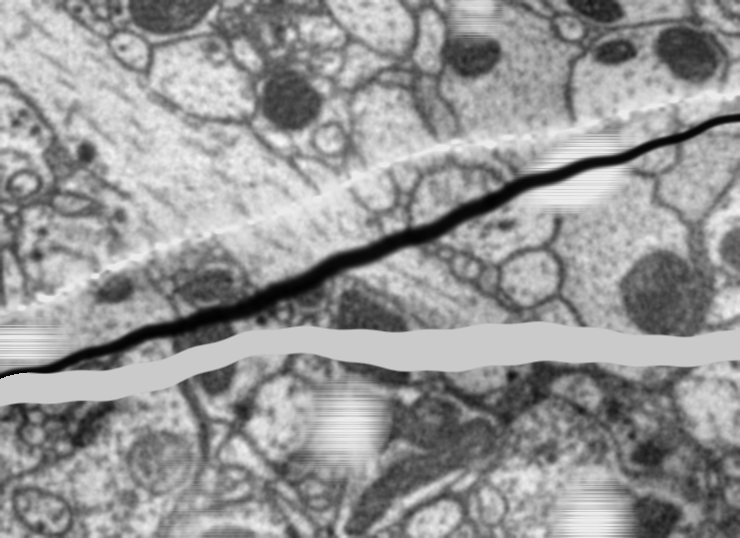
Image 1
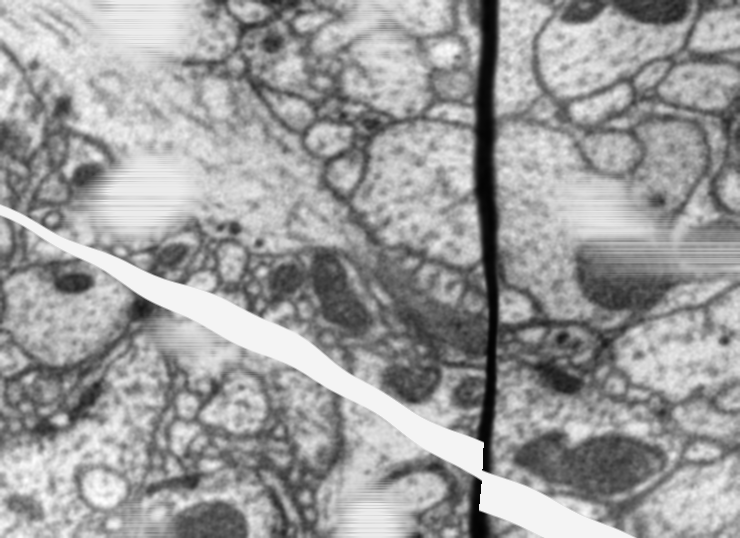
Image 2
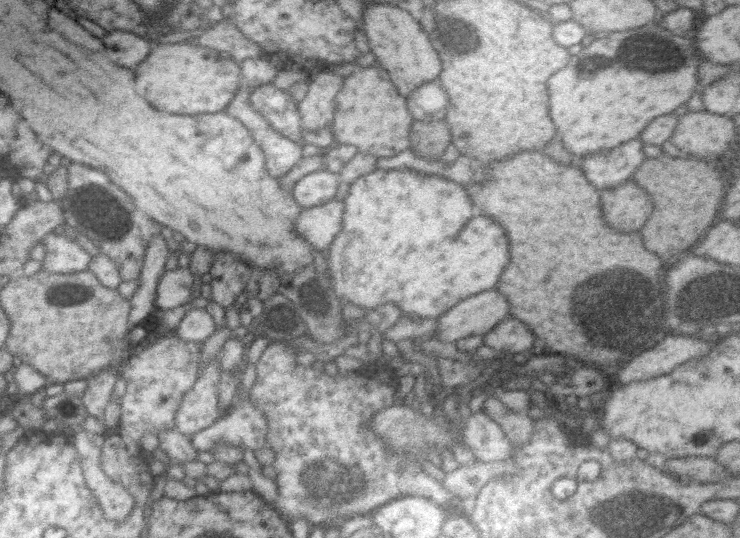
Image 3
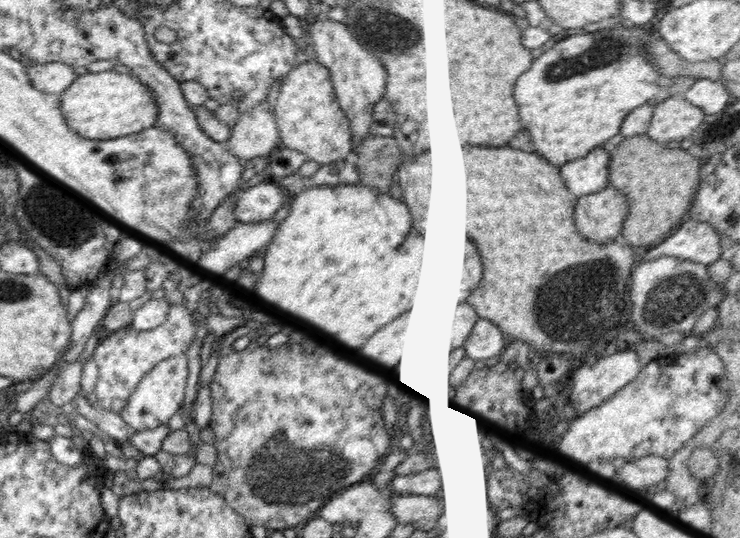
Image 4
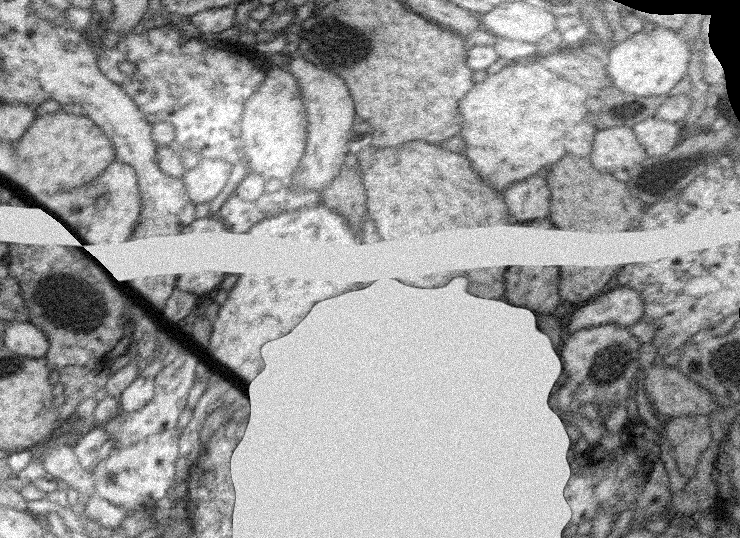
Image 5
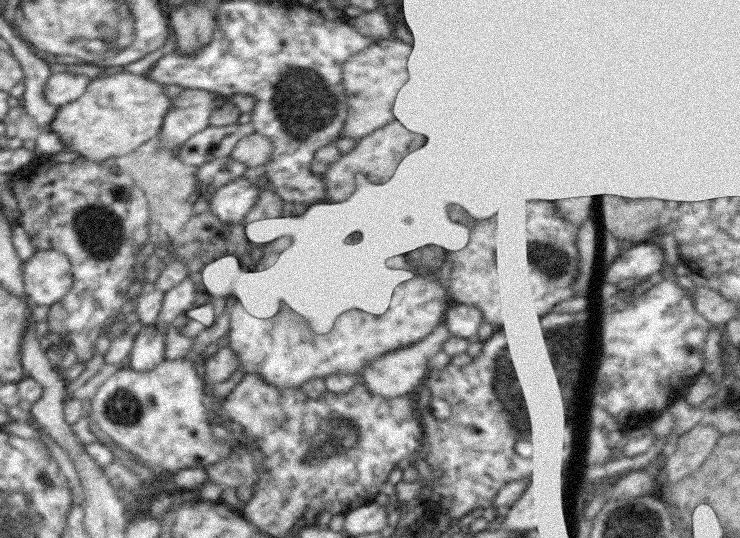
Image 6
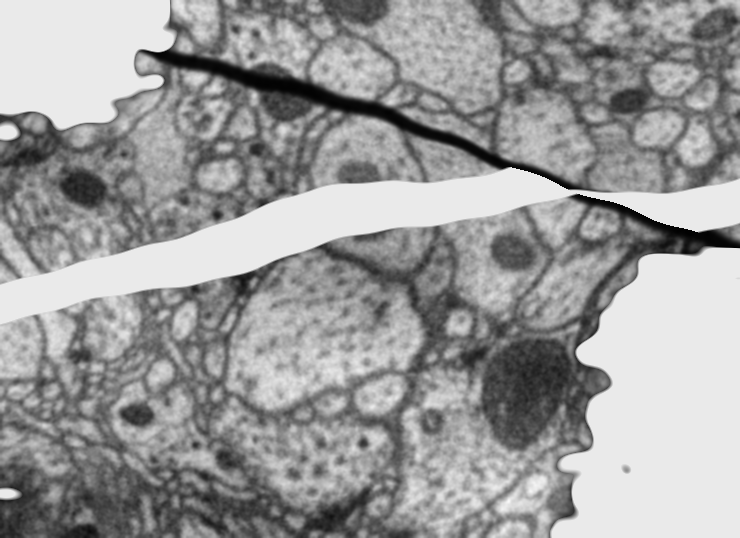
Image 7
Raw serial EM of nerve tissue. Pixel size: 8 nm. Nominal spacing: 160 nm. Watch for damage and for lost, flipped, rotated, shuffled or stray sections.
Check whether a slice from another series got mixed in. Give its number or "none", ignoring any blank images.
none

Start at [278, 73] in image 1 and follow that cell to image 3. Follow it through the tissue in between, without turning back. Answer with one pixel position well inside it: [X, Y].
[276, 106]

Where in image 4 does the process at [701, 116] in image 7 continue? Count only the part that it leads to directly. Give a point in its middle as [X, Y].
[713, 97]

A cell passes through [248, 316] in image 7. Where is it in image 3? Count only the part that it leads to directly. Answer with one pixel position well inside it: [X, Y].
[389, 216]

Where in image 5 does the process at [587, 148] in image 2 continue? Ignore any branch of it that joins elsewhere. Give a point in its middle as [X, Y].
[532, 284]

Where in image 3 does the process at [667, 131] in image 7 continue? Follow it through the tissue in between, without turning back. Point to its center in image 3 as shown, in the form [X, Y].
[700, 134]

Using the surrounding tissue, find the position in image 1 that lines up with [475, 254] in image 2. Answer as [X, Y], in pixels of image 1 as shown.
[481, 263]

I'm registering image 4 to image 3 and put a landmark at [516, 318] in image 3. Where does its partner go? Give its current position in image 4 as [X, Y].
[502, 325]

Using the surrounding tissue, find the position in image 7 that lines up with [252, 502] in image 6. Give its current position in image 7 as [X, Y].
[234, 514]

